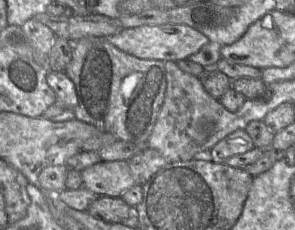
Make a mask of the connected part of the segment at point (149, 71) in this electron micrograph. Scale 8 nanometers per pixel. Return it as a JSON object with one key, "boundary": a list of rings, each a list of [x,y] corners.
{"boundary":[[[84,37],[73,42],[72,59],[65,73],[76,88],[78,102],[73,109],[76,120],[112,134],[117,141],[147,145],[164,101],[167,86],[164,61],[135,57],[118,49],[107,38]]]}

